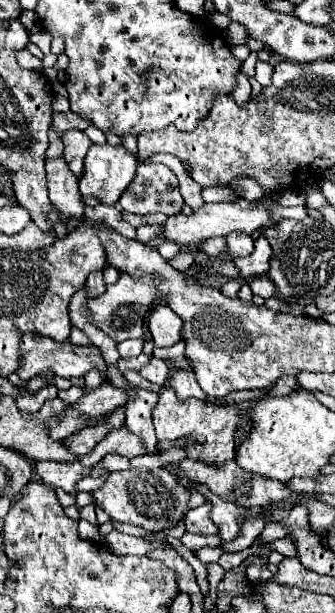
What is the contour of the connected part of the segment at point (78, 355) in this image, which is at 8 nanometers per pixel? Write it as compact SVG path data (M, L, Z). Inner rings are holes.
M26 333L22 337L22 367L18 369L18 377L22 381L30 381L34 375L52 371L58 377L84 377L90 369L106 369L106 363L100 355L100 349L96 347L78 347L72 341L54 341L50 337L38 337L36 333Z

